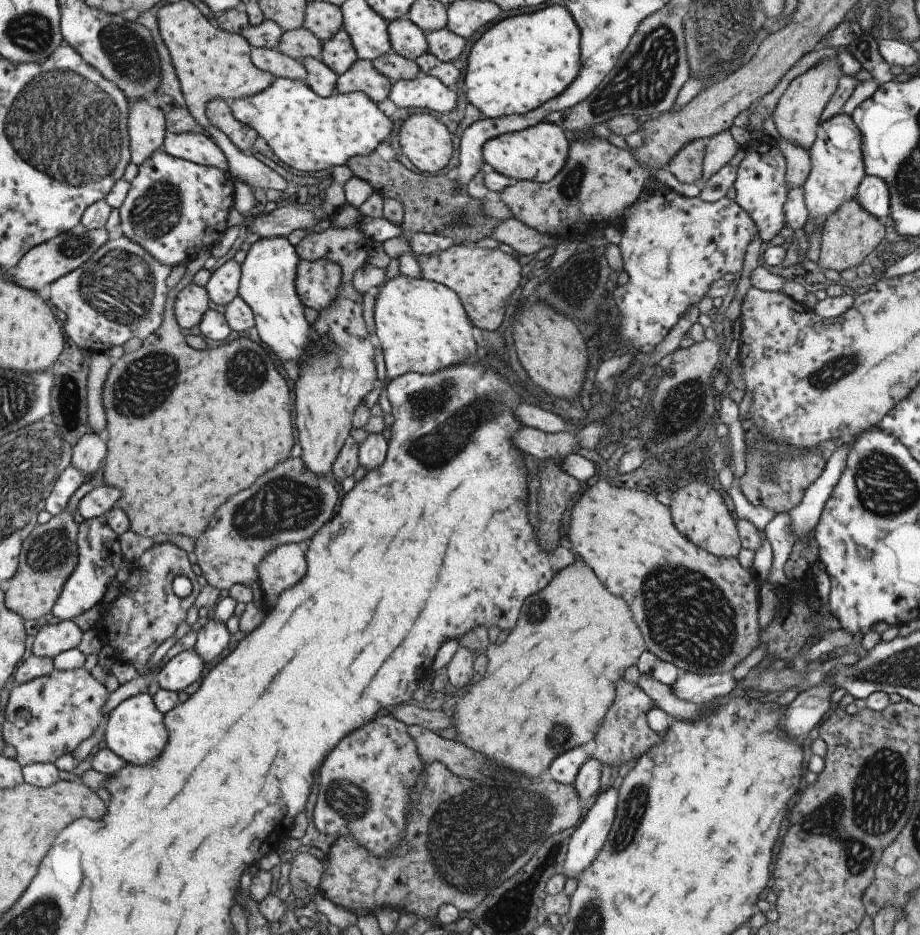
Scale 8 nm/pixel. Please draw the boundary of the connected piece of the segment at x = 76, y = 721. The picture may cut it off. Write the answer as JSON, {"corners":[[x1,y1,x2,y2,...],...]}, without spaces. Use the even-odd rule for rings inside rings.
{"corners":[[84,667,69,671,54,669,48,676,25,682,11,691,3,723,3,738,16,750,20,766,32,763,54,763,63,754,72,752,83,740,90,738,103,719,103,706,109,697,108,689]]}

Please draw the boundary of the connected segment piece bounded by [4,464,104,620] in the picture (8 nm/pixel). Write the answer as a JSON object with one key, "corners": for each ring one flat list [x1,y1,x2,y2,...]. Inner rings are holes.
{"corners":[[103,464,94,472,91,479,85,481,74,492,64,510,36,528,24,539,19,554,19,565,14,576,4,586,5,605,8,610,19,614,24,620,38,620,44,614,50,614,54,603,60,596,64,583,74,572,77,565,77,534,79,524,74,521,80,500,94,488,103,485]]}

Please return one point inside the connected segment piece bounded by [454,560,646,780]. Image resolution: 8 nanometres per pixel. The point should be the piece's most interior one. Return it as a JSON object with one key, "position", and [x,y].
{"position":[556,674]}

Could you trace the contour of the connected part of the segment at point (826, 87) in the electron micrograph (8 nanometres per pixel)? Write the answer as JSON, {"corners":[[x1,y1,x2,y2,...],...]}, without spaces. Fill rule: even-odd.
{"corners":[[826,59,813,67,810,67,806,72,797,76,788,85,782,97,773,112,776,128,779,130,782,138,785,141,795,142,797,145,802,145,808,150,817,137,817,128,820,124,820,115,826,104,830,102,830,98,836,88,840,78,844,76,841,69,841,64,834,59]]}

